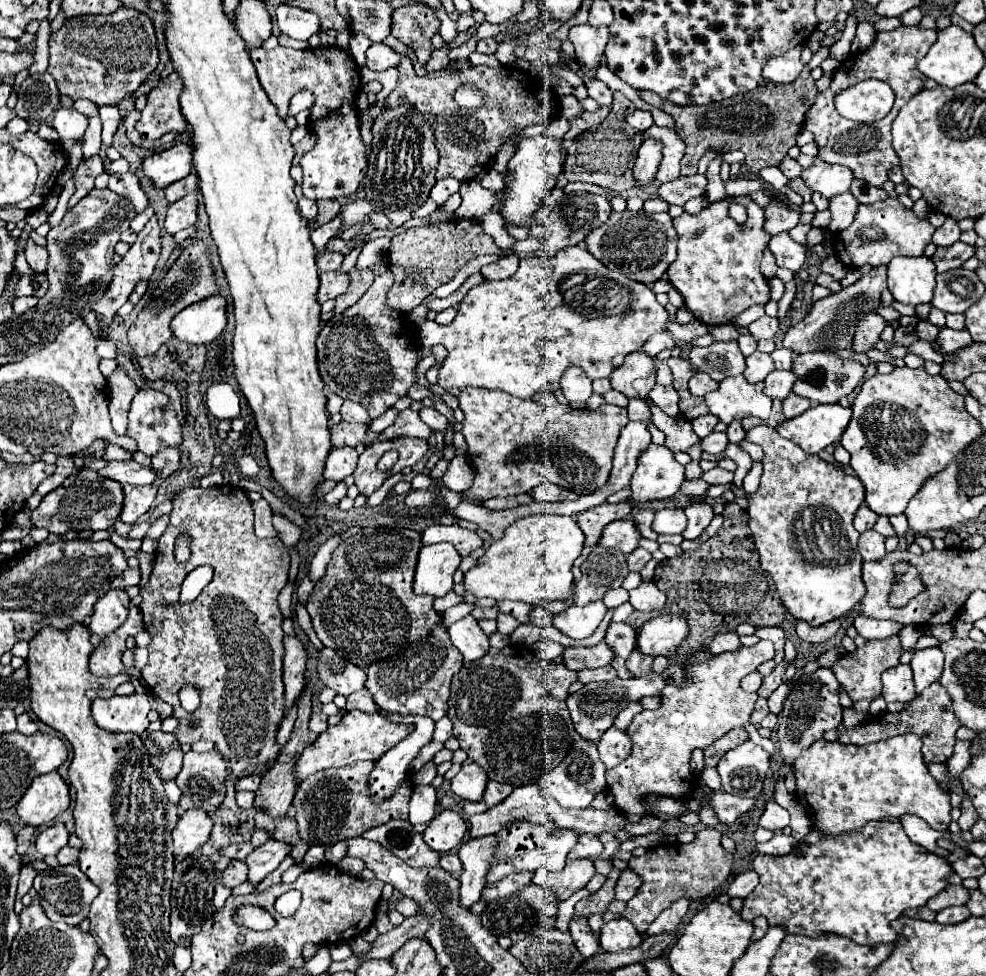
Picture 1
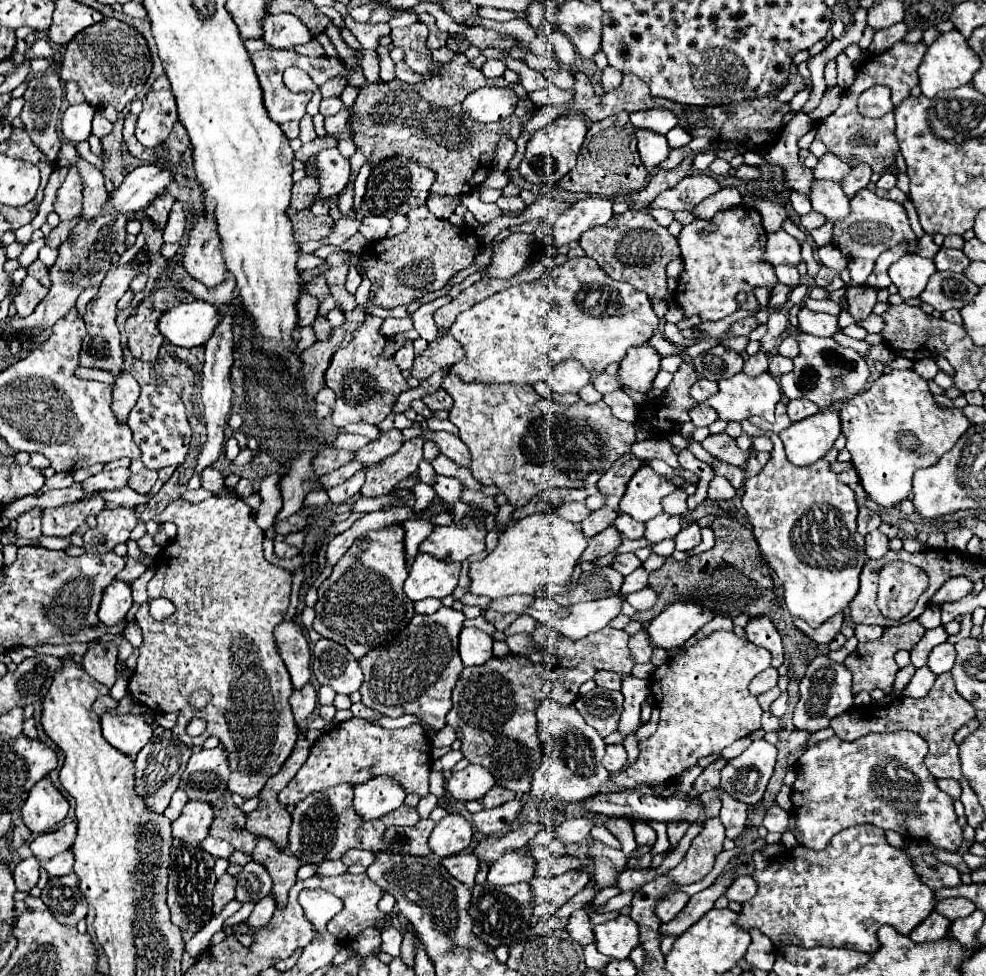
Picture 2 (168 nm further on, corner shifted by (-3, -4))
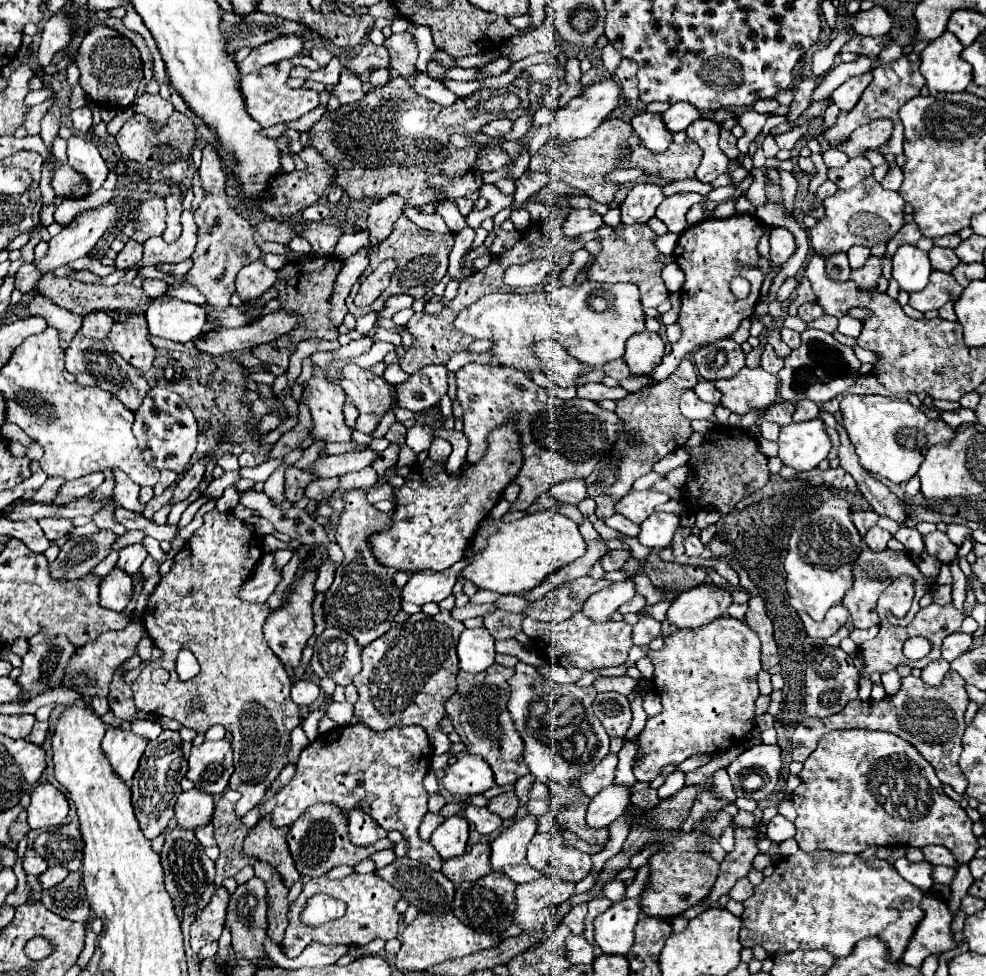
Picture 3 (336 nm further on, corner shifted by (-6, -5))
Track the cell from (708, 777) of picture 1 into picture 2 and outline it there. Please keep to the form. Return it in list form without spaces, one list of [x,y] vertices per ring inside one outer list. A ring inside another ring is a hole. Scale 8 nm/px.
[[[721,787],[715,789],[719,793],[719,799],[721,799],[721,813],[719,813],[719,819],[723,821],[725,829],[727,829],[727,837],[729,839],[735,839],[737,835],[741,835],[743,827],[745,827],[745,819],[747,819],[747,805],[735,801],[733,797],[729,797]]]

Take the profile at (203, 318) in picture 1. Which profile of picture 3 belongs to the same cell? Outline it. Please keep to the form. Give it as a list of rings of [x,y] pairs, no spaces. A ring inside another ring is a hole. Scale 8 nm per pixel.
[[[162,296],[150,302],[146,322],[152,336],[186,344],[200,336],[206,324],[206,310],[204,306],[190,304],[174,296]]]

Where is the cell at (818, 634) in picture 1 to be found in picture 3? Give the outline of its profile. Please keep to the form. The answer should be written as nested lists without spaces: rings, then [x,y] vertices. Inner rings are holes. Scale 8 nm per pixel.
[[[836,604],[828,610],[826,618],[822,622],[816,622],[812,620],[808,614],[800,614],[802,618],[802,624],[804,624],[804,630],[808,636],[812,638],[828,638],[832,636],[840,626],[844,626],[848,622],[848,610],[842,606],[842,604]]]

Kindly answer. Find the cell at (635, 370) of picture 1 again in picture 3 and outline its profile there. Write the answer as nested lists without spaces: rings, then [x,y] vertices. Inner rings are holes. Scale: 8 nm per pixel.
[[[638,332],[636,336],[628,338],[624,360],[634,374],[646,374],[660,364],[664,356],[664,342],[656,332]]]

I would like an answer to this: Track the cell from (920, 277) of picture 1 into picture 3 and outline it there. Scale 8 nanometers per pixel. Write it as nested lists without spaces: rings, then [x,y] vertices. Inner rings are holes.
[[[904,244],[892,256],[892,278],[906,292],[916,292],[928,284],[932,272],[928,254],[912,244]]]

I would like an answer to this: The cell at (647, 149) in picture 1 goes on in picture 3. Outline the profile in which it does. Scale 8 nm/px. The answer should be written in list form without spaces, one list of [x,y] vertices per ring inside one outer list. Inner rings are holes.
[[[640,112],[632,118],[632,128],[640,136],[642,144],[648,146],[652,152],[664,152],[672,142],[672,134],[668,132],[662,114]]]

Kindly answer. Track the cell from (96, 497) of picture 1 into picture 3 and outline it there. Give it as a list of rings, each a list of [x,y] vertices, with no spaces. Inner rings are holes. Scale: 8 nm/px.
[[[44,518],[40,520],[40,526],[44,530],[44,536],[48,542],[54,542],[62,536],[66,536],[72,530],[72,522],[70,520],[58,520],[58,518]]]

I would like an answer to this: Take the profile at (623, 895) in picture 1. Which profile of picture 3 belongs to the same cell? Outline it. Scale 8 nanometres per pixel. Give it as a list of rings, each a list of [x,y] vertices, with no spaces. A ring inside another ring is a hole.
[[[727,768],[719,769],[718,772],[714,774],[712,794],[714,794],[716,798],[728,800],[728,802],[734,802],[734,800],[736,800],[736,794],[734,794],[732,784],[730,784],[730,778],[728,778]]]

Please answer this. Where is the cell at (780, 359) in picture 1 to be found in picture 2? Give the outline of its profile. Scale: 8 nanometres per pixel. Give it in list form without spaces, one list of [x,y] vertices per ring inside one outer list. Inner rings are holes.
[[[787,337],[787,339],[783,339],[783,343],[779,345],[779,355],[785,355],[787,359],[795,359],[795,355],[799,353],[799,343],[797,343],[797,339],[793,339],[793,337]]]

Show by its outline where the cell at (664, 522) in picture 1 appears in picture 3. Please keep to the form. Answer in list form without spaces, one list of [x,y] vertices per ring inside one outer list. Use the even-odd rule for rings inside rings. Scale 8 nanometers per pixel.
[[[654,512],[640,524],[638,542],[648,548],[664,548],[672,542],[678,524],[680,524],[680,514]]]

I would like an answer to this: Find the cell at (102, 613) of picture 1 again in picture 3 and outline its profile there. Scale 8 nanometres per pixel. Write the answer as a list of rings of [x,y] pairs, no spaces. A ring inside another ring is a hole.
[[[114,568],[106,578],[100,580],[100,604],[108,610],[122,612],[132,596],[132,576]]]

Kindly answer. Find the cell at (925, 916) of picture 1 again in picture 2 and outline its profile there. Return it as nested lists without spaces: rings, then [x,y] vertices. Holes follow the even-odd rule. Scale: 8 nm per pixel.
[[[933,911],[925,921],[921,921],[911,933],[909,937],[917,943],[923,941],[935,941],[935,939],[943,939],[947,935],[949,929],[949,919],[945,919],[943,915],[939,915],[937,911]]]

